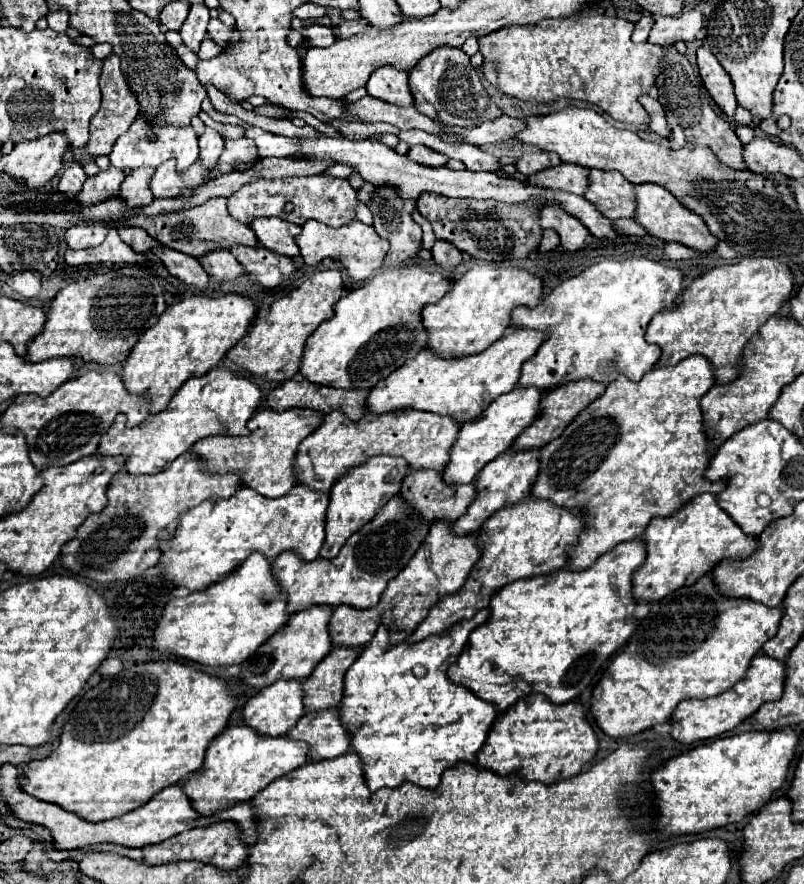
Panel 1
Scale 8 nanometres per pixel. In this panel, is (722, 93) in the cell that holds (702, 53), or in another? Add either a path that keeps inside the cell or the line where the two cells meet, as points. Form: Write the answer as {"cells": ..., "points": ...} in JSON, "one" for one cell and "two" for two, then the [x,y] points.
{"cells":"one","points":[[718,74]]}

